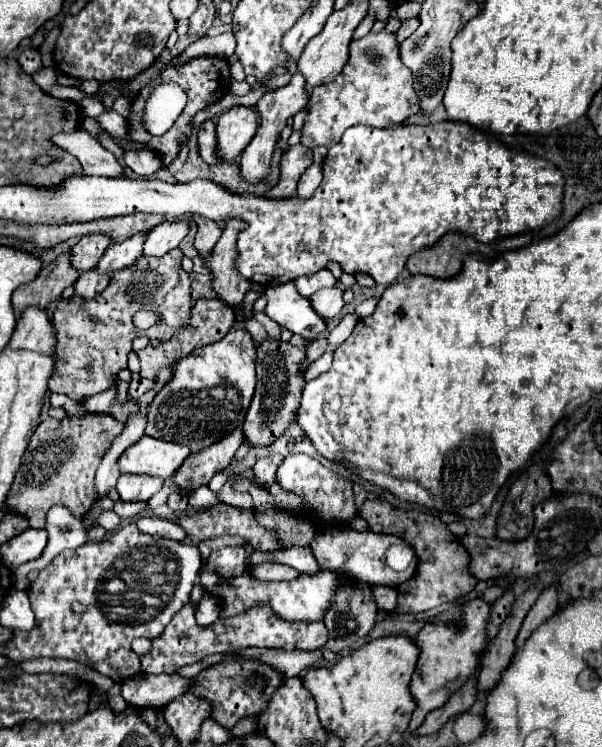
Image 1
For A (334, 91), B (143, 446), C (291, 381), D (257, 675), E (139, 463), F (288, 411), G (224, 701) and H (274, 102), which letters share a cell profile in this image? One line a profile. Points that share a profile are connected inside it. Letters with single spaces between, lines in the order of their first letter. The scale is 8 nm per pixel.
A
B E
C F
D G
H

